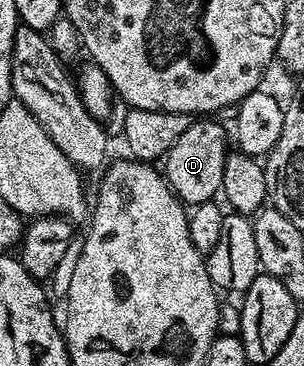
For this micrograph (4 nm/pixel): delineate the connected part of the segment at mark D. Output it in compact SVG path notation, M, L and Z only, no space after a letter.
M210 117L199 118L190 128L181 133L179 139L171 145L164 156L166 184L186 205L209 203L222 189L228 154L226 148L228 131L227 128L225 131L220 124L213 123L212 120L213 118Z

